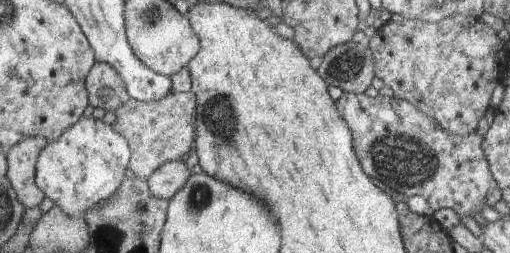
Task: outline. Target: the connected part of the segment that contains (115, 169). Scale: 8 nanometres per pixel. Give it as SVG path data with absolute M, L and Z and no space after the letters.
M81 117L61 138L50 141L41 152L36 181L46 197L68 215L85 216L94 206L113 197L127 178L133 150L130 142L103 120Z

